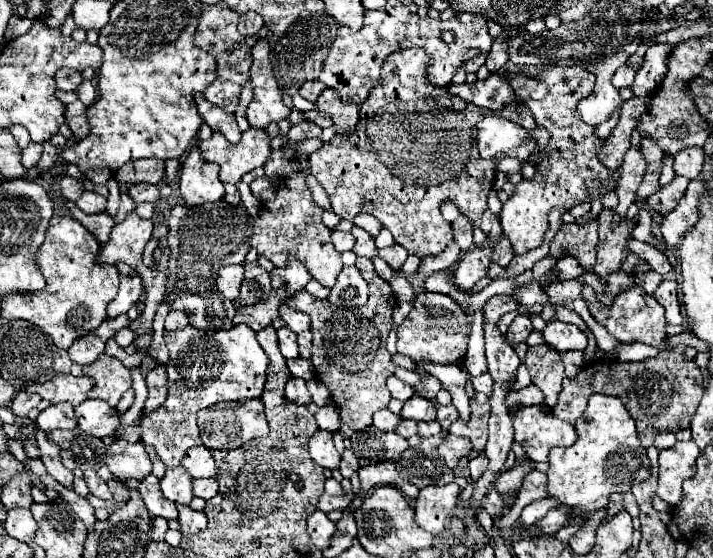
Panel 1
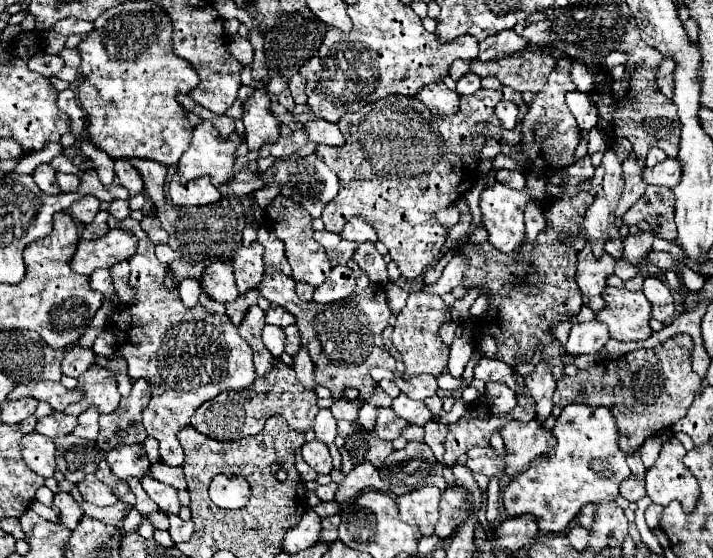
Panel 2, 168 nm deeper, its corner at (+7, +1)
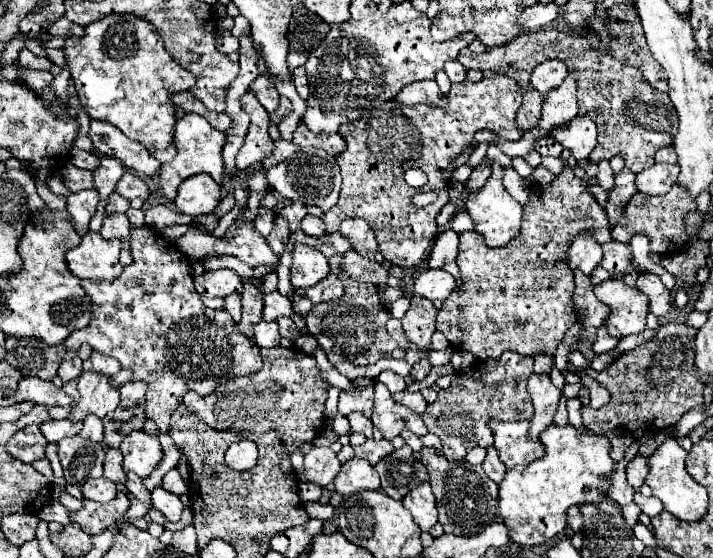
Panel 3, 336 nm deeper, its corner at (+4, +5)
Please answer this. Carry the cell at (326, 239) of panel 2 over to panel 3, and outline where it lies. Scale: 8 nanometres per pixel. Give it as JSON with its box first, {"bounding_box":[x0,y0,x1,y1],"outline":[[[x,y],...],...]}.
{"bounding_box":[301,215,325,237],"outline":[[[305,215],[303,217],[303,221],[301,221],[301,229],[307,233],[307,235],[313,235],[313,237],[321,237],[321,235],[325,235],[325,225],[323,225],[323,221],[319,219],[319,217],[315,217],[315,215]]]}

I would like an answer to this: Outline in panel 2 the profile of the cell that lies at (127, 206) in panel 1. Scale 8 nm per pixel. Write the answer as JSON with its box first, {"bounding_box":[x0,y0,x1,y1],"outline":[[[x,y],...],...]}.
{"bounding_box":[110,199,130,219],"outline":[[[114,199],[112,203],[110,203],[110,215],[114,215],[116,219],[126,219],[128,215],[130,215],[130,207],[128,207],[128,201],[122,201],[122,199]]]}

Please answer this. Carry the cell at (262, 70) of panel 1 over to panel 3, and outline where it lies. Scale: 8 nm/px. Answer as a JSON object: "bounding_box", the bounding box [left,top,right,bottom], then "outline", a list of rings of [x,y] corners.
{"bounding_box":[237,93,275,169],"outline":[[[245,93],[241,97],[241,107],[251,117],[251,125],[249,125],[245,143],[243,143],[241,151],[237,153],[237,167],[247,169],[251,163],[261,161],[263,157],[271,155],[275,145],[267,133],[269,113],[263,109],[263,105],[257,101],[257,97],[251,93]]]}

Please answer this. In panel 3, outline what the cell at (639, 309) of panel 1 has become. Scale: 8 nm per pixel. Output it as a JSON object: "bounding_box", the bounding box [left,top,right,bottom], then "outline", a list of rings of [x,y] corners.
{"bounding_box":[593,279,649,337],"outline":[[[607,279],[593,291],[597,299],[609,307],[609,315],[605,319],[609,333],[613,333],[615,337],[625,337],[645,331],[649,301],[639,289],[627,287],[621,279]]]}

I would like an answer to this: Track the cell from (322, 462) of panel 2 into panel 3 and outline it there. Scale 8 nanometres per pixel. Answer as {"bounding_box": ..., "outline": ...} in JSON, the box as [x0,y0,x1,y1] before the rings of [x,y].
{"bounding_box":[297,447,341,487],"outline":[[[313,447],[305,455],[305,471],[297,475],[297,479],[301,483],[313,483],[313,485],[325,487],[339,473],[339,467],[341,463],[329,447]]]}

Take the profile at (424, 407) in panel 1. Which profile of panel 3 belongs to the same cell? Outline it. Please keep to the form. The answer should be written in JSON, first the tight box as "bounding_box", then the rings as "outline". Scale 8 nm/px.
{"bounding_box":[393,391,427,413],"outline":[[[399,391],[399,393],[393,393],[393,399],[395,401],[399,401],[401,405],[405,405],[405,407],[409,407],[411,411],[415,411],[415,413],[423,413],[425,411],[425,407],[427,407],[427,401],[423,399],[423,395],[417,391],[417,393],[411,393],[411,391]]]}

